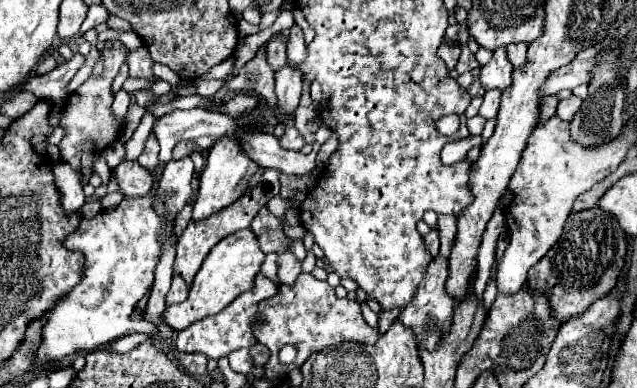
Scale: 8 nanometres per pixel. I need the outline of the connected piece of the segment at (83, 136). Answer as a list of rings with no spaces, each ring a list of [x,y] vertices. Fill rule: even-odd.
[[[123,45],[119,49],[111,47],[111,49],[103,51],[103,73],[97,77],[89,77],[67,99],[65,111],[61,115],[61,127],[65,129],[65,137],[61,139],[59,149],[61,149],[61,159],[65,163],[69,163],[73,169],[79,169],[79,161],[85,151],[89,151],[89,153],[103,151],[119,137],[121,121],[111,111],[111,103],[115,97],[111,83],[113,83],[115,75],[119,73],[119,67],[123,65],[125,57],[127,57],[127,49]]]

